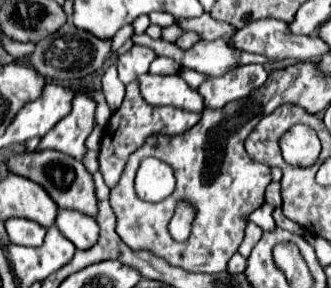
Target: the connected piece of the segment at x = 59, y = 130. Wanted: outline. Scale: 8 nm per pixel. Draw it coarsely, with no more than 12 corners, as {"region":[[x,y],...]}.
{"region":[[73,98],[67,118],[43,136],[39,150],[83,160],[97,102]]}

